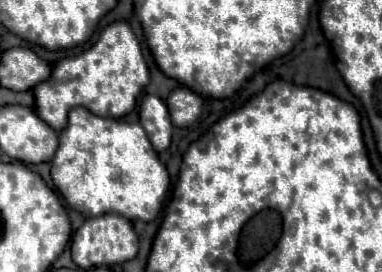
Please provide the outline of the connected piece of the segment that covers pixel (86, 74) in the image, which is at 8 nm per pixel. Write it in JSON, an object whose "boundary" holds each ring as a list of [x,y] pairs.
{"boundary":[[[114,22],[102,30],[102,38],[84,54],[60,60],[52,68],[52,76],[34,88],[34,110],[56,132],[66,128],[70,108],[84,106],[96,116],[122,118],[136,106],[136,98],[148,84],[148,66],[140,44],[126,22]]]}

